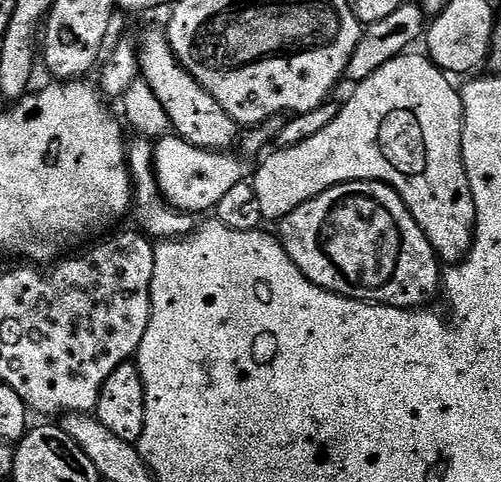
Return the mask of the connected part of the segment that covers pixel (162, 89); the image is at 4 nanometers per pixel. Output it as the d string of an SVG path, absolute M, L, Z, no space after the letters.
M165 28L143 31L138 50L138 71L164 107L177 136L201 149L226 151L231 148L234 136L236 141L240 133L238 122L234 121L232 115L228 115L228 111L224 111L224 107L220 107L220 103L216 103L216 99L212 99L212 95L208 95L201 83L178 62Z

